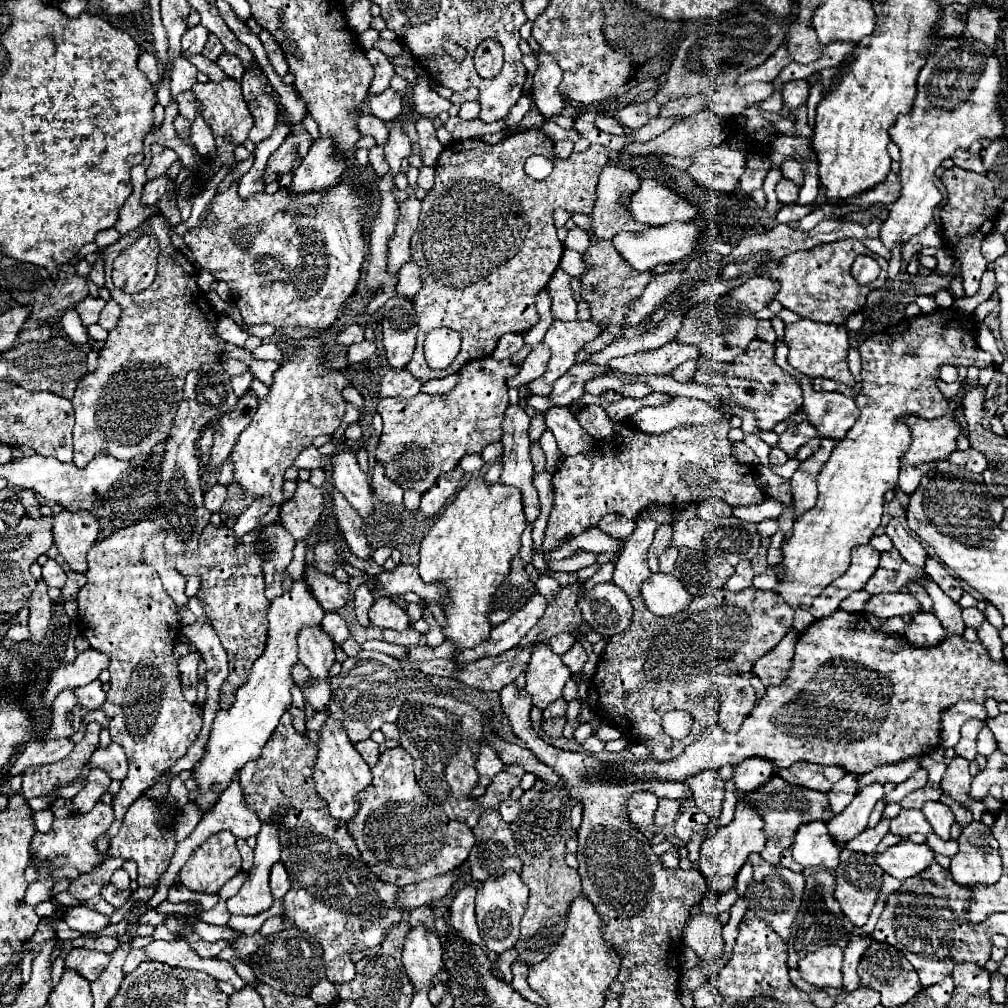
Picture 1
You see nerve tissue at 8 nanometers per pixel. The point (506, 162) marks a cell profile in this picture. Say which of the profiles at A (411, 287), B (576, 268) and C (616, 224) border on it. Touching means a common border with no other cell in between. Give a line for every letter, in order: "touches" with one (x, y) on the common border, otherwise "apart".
A: touches (420, 277)
B: touches (561, 257)
C: touches (595, 189)

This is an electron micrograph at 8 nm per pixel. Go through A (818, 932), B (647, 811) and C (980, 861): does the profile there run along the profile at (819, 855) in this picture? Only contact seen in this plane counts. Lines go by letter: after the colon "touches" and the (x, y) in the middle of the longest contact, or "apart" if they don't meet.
A: touches (819, 867)
B: apart
C: apart

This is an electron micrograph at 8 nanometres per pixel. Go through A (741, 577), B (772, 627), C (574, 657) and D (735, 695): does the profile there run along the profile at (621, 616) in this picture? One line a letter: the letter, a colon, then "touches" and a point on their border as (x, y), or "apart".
A: apart
B: touches (629, 602)
C: apart
D: apart

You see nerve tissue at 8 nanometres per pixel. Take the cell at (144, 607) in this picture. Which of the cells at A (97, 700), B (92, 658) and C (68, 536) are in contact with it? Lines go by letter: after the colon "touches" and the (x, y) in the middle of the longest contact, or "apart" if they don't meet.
A: touches (104, 700)
B: touches (103, 652)
C: touches (86, 555)

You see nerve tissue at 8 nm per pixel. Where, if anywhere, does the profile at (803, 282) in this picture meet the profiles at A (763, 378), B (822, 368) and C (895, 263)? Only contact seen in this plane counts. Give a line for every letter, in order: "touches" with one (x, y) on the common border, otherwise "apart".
A: apart
B: touches (821, 321)
C: touches (887, 269)

